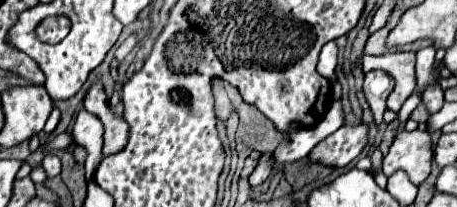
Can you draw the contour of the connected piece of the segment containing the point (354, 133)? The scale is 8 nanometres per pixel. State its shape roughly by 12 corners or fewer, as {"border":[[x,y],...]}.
{"border":[[367,124],[343,125],[309,162],[343,168],[369,140]]}

